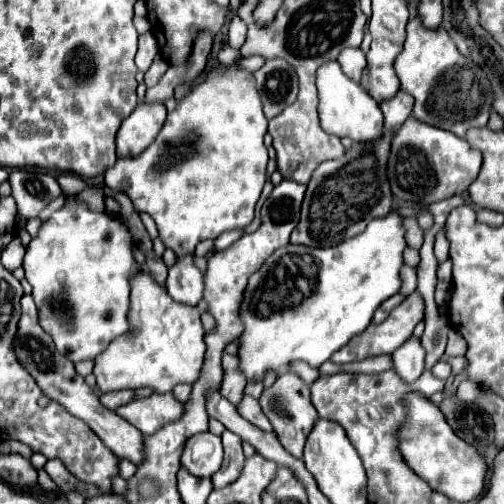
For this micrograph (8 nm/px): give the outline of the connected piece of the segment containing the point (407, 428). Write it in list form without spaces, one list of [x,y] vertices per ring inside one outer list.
[[[410,393],[408,397],[404,397],[404,403],[410,409],[408,423],[404,423],[404,429],[400,429],[400,453],[404,455],[406,463],[424,481],[428,481],[434,491],[444,493],[448,499],[452,501],[478,499],[484,489],[484,477],[488,473],[484,455],[476,451],[470,443],[462,441],[446,423],[442,411],[426,397]]]

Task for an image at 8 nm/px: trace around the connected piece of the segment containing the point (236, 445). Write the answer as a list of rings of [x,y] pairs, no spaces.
[[[232,431],[222,433],[222,443],[224,443],[224,463],[222,467],[212,475],[212,483],[216,489],[230,485],[236,481],[244,467],[244,453],[242,453],[242,441],[236,437]]]

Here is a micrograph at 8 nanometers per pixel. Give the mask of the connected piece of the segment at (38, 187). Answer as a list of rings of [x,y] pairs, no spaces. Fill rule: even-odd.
[[[14,169],[10,173],[10,185],[12,197],[18,203],[18,215],[24,219],[38,217],[38,213],[62,193],[58,181],[48,173],[28,173]]]

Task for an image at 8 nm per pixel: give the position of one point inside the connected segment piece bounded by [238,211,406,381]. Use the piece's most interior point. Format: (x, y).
(305, 303)

